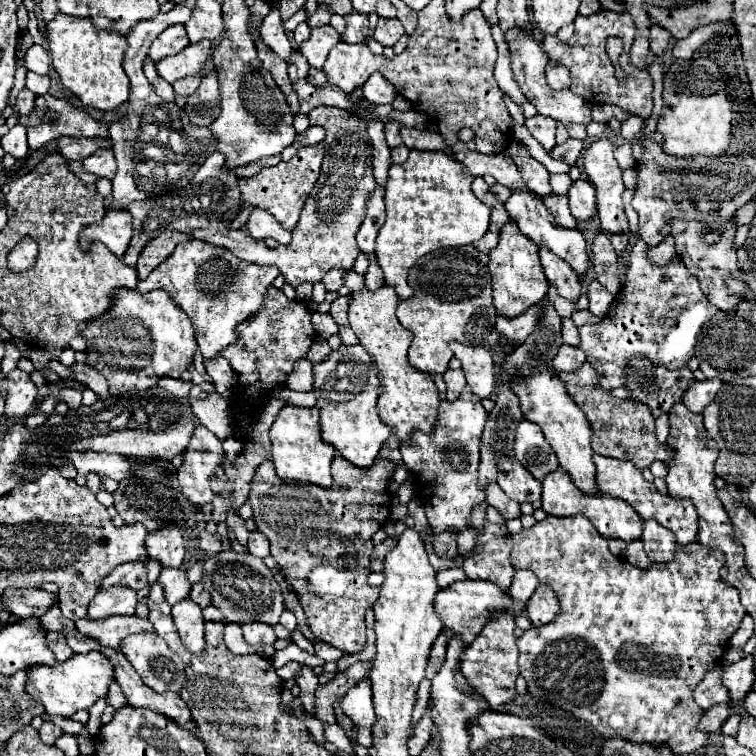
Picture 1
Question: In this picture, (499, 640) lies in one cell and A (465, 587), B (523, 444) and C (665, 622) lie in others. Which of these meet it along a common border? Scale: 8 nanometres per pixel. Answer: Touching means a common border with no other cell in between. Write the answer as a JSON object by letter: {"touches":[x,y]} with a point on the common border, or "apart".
{"A":{"touches":[488,623]},"B":"apart","C":{"touches":[517,656]}}

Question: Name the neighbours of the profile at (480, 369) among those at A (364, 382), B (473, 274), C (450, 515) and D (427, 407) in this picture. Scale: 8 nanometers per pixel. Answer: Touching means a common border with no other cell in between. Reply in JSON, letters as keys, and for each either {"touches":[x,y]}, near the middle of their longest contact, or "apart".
{"A":"apart","B":{"touches":[464,344]},"C":{"touches":[474,393]},"D":"apart"}

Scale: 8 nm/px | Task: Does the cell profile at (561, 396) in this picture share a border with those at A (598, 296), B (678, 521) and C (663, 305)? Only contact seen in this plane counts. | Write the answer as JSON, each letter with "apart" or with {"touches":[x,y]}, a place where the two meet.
{"A":"apart","B":{"touches":[595,474]},"C":"apart"}

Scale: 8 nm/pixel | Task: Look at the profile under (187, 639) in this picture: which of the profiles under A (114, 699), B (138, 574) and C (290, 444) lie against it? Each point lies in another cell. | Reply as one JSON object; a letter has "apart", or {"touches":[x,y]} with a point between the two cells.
{"A":"apart","B":"apart","C":"apart"}

